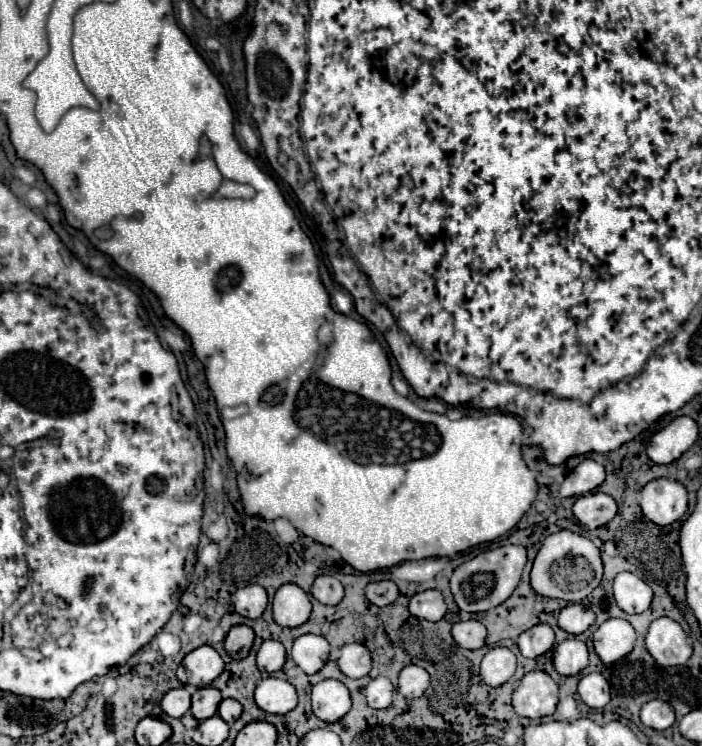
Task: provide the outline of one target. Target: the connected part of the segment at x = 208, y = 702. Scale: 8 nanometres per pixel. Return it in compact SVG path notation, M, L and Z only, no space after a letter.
M200 687L200 689L196 689L194 695L192 695L190 713L192 713L198 721L204 721L204 719L216 715L220 701L222 701L222 695L220 695L218 689L214 689L214 687Z

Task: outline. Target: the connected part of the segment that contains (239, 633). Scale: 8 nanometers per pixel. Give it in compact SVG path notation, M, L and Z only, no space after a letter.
M234 625L226 637L224 649L232 659L244 659L254 643L254 631L248 625Z

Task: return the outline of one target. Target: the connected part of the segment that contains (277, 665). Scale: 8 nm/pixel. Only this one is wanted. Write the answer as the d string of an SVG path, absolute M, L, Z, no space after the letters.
M264 641L260 645L258 655L256 655L256 663L258 663L260 671L264 671L264 673L280 671L284 661L286 661L286 651L280 641Z

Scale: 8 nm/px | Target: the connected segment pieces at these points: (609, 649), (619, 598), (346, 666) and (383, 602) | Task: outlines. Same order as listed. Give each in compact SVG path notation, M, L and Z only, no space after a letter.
M608 619L594 633L594 649L604 663L614 663L626 657L632 651L634 641L634 627L624 619Z
M620 573L614 579L614 597L624 613L644 613L652 603L652 589L634 573Z
M350 643L344 645L340 649L340 657L338 657L338 667L346 677L358 679L370 673L372 669L372 661L370 661L370 651L360 645L360 643Z
M376 581L376 583L368 583L366 587L366 597L370 603L374 603L376 607L386 607L390 603L394 603L394 599L398 597L398 587L394 581Z

